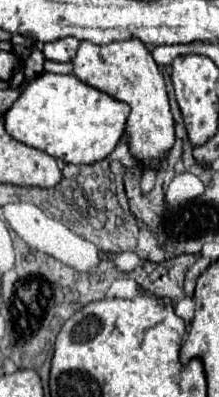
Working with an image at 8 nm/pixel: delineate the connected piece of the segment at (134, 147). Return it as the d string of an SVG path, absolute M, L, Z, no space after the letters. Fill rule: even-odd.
M137 38L117 40L107 46L81 42L77 56L73 58L73 74L81 82L131 106L131 114L127 118L127 134L129 134L129 148L139 162L149 166L151 160L161 160L169 152L175 134L173 134L173 114L169 110L165 80L149 48L141 40Z

